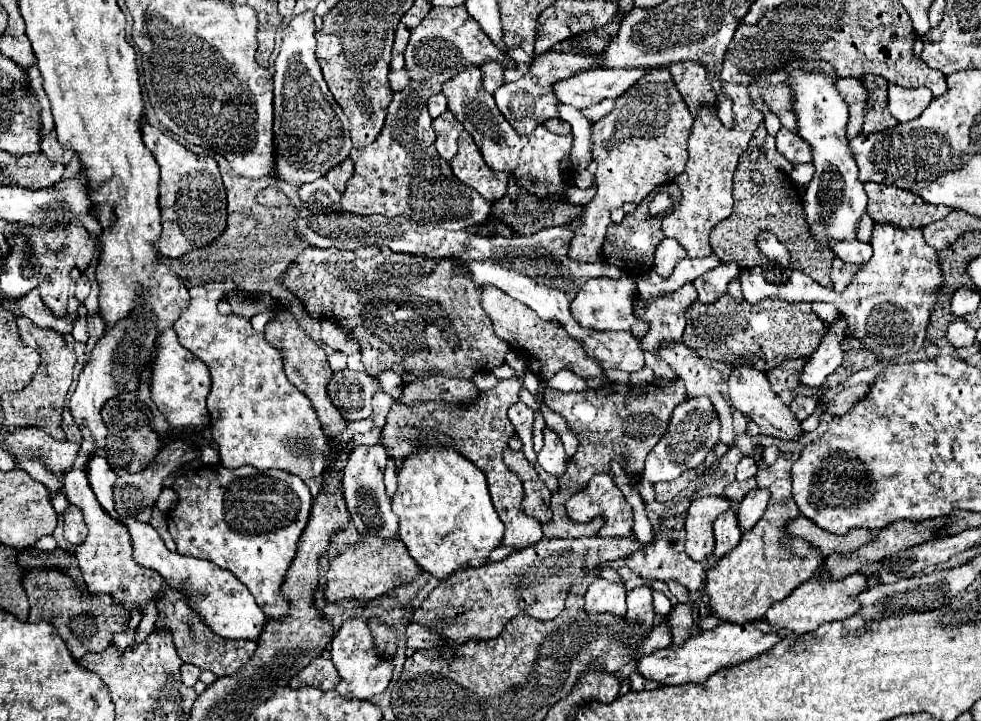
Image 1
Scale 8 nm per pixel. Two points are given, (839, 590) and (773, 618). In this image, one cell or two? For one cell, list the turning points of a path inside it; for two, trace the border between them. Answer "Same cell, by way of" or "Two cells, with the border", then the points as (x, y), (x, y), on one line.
Same cell, by way of (824, 599)

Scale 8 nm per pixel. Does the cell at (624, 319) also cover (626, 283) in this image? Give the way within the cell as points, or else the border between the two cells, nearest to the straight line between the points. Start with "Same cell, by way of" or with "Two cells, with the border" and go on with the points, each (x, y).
Same cell, by way of (620, 301)

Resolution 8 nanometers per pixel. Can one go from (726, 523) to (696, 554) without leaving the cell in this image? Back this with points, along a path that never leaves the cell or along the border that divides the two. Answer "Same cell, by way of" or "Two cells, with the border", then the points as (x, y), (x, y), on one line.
Two cells, with the border (713, 557), (715, 549), (714, 521), (724, 511), (735, 507)

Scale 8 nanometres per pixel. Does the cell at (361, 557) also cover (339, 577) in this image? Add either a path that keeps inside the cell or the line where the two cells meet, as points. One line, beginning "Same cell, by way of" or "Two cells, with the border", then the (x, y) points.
Same cell, by way of (355, 573)

